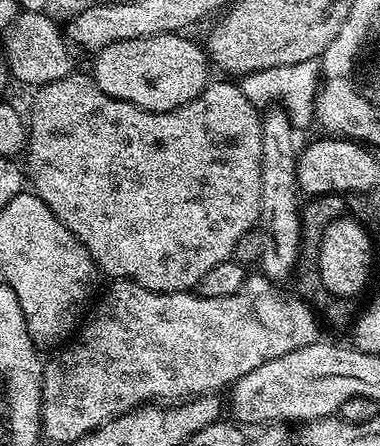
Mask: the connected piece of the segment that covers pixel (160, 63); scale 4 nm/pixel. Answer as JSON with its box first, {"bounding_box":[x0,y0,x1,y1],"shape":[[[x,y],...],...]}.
{"bounding_box":[91,33,211,112],"shape":[[[184,33],[156,34],[135,40],[119,40],[96,51],[91,76],[107,96],[135,104],[151,112],[167,112],[195,100],[211,81],[211,61],[197,42]]]}

